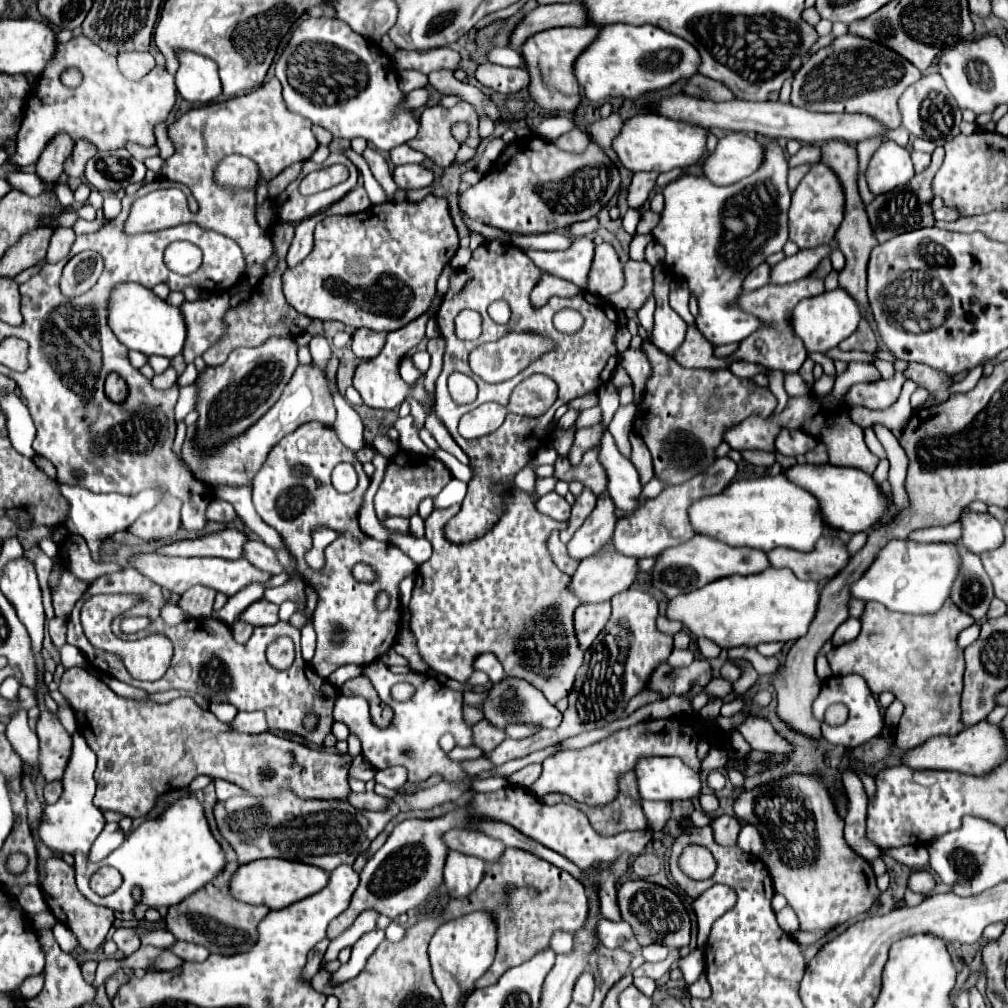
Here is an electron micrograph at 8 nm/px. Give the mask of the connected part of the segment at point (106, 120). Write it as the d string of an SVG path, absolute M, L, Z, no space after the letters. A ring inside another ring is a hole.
M75 36L65 44L57 46L57 52L45 66L45 74L39 76L31 94L27 98L25 118L21 122L17 148L7 158L11 166L31 166L37 162L41 150L57 132L67 132L73 140L85 138L93 142L99 150L123 148L125 142L137 142L141 146L153 146L155 134L153 126L165 122L177 100L175 76L161 66L153 68L139 82L127 80L117 70L115 56L103 52L95 42L85 36ZM69 68L77 68L83 76L77 88L67 88L61 84L61 74Z

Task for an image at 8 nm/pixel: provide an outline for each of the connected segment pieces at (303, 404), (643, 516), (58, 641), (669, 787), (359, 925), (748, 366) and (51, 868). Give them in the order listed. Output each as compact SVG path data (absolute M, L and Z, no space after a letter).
M313 362L297 366L293 378L285 386L277 404L261 418L261 422L251 426L251 430L247 430L241 438L235 438L233 442L227 442L225 446L221 446L217 450L197 450L193 446L193 426L189 426L187 428L187 440L183 444L183 458L193 468L195 478L203 480L205 484L211 484L211 486L219 486L219 484L247 486L255 478L259 468L263 466L269 450L283 436L287 436L293 428L297 428L305 422L311 422L311 420L317 420L317 422L327 424L327 426L333 426L333 422L335 422L335 406L333 406L333 398L329 394L329 388L327 388L325 374Z
M725 456L725 458L719 458L713 464L713 470L709 472L711 476L697 474L695 478L691 478L689 482L685 482L681 486L663 488L659 496L645 500L631 514L617 520L615 532L613 532L613 538L611 538L613 548L623 556L647 558L647 556L657 556L665 548L679 546L679 544L687 542L689 538L695 536L695 532L689 524L689 516L687 516L687 508L691 506L691 502L701 498L701 496L707 496L707 494L719 494L733 480L735 472L737 472L737 464L731 458Z
M53 616L49 622L47 622L47 630L51 634L51 640L53 644L57 646L57 650L65 644L65 620L61 616Z
M649 756L649 758L639 758L635 768L633 768L635 776L637 776L637 786L639 786L639 794L645 800L689 800L699 796L701 792L701 778L697 772L689 770L689 766L685 766L685 762L681 758L675 756Z
M365 910L365 912L361 912L359 918L355 920L355 924L353 924L347 932L343 932L343 934L337 936L335 940L331 940L327 952L325 952L323 960L321 960L321 968L325 968L327 962L337 960L337 954L339 954L341 948L353 946L365 932L375 930L375 928L377 928L377 918L379 918L379 912L377 912L377 910Z
M731 362L729 370L735 376L741 376L741 378L753 378L755 374L765 374L765 368L761 368L757 364L751 364L751 362Z
M53 856L45 862L45 878L41 880L41 890L45 896L45 902L49 906L49 910L53 912L53 916L63 922L79 940L81 948L85 952L95 952L107 938L109 928L113 926L113 910L97 906L93 902L89 902L75 886L75 872L69 864L65 864L61 858Z

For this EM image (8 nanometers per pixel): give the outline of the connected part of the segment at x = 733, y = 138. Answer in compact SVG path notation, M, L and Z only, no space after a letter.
M733 132L721 138L715 152L707 156L703 162L703 174L717 186L729 186L753 174L761 162L761 144L749 134Z

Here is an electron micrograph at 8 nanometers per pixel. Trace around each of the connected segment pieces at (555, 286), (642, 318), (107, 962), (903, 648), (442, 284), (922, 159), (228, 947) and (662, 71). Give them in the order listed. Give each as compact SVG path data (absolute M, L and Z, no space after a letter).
M543 274L541 282L533 288L531 292L531 304L533 308L543 306L551 296L561 296L561 298L573 298L581 294L583 290L577 288L573 282L565 282L553 274Z
M651 296L649 302L645 302L645 306L637 312L639 322L647 330L647 334L651 334L651 330L653 330L653 312L655 312L655 298Z
M115 958L101 960L97 966L97 976L93 980L93 988L99 988L101 984L105 984L105 980L111 978L119 968L123 968L123 960L115 960Z
M867 602L861 614L861 634L833 650L827 652L827 660L831 664L833 674L861 674L871 692L889 690L895 694L899 702L903 702L905 712L903 720L897 724L895 744L901 750L909 750L919 746L931 736L937 734L957 734L963 730L961 722L961 690L963 690L963 672L965 660L963 650L957 646L957 636L961 630L971 626L975 620L957 608L957 624L947 618L947 636L945 646L935 650L915 648L921 644L921 638L911 638L901 630L887 630L881 636L881 604Z
M447 264L447 266L443 268L443 272L441 272L439 280L437 280L437 292L439 292L441 296L449 290L449 278L451 278L451 274L453 274L453 272L457 272L457 268L453 268L451 264Z
M911 150L911 158L913 158L913 164L915 164L915 172L923 172L929 162L931 162L931 154L925 154L925 152L917 152L917 150Z
M221 840L221 846L225 850L225 868L213 878L213 882L207 882L201 890L189 894L189 898L181 900L179 904L171 906L165 920L167 930L177 938L185 942L193 942L199 946L205 946L213 954L223 954L223 956L233 956L247 952L255 940L257 940L257 924L269 914L269 908L265 906L251 906L245 902L239 902L231 898L229 894L229 878L237 870L239 862L235 858L235 852L229 848L225 840Z
M609 24L603 26L595 42L591 42L589 48L583 50L581 86L585 96L593 104L601 104L603 100L617 96L639 98L645 92L667 88L679 80L691 78L693 74L697 74L699 60L701 58L697 50L689 42L657 26Z

